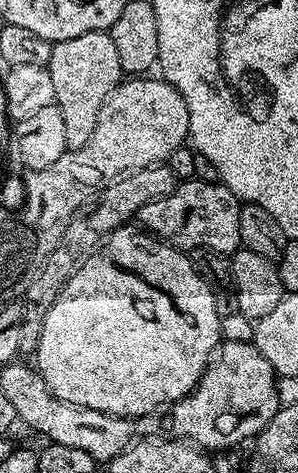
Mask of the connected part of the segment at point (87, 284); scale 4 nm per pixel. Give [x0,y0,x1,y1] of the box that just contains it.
[35,224,222,420]

